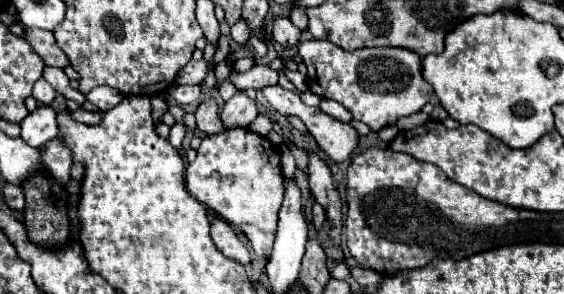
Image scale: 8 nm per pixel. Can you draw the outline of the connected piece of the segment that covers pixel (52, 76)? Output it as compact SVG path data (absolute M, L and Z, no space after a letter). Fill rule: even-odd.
M45 66L45 70L43 70L43 78L45 78L45 80L47 80L59 94L63 94L65 98L75 100L77 104L83 104L83 102L85 102L85 96L83 96L79 90L73 90L73 88L69 86L69 78L67 78L67 74L63 72L63 68Z

